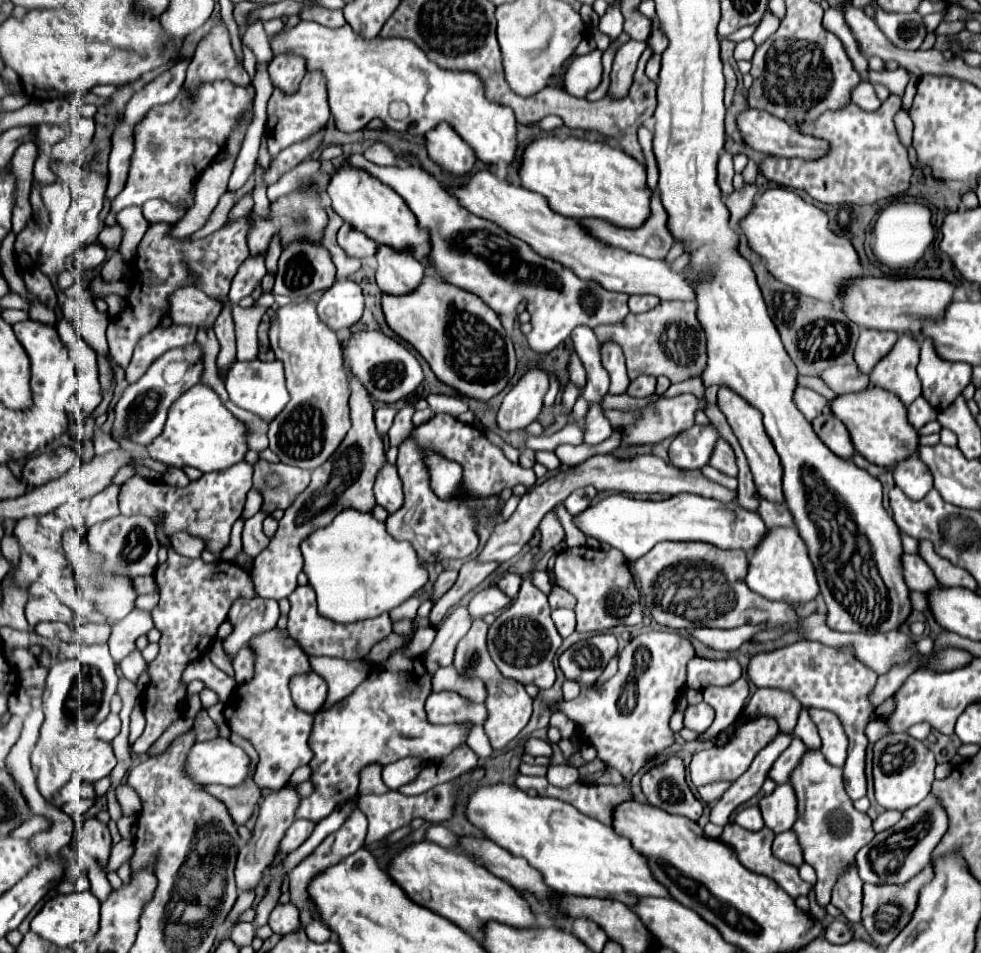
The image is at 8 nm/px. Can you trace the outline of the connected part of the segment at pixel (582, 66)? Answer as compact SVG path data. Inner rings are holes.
M593 50L585 56L577 56L567 74L565 74L565 90L575 98L585 98L591 90L601 84L603 66L601 66L601 50Z

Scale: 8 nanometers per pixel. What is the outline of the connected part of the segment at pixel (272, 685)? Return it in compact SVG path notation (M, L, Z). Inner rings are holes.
M277 626L263 634L255 634L247 646L255 652L253 678L235 686L231 698L225 704L223 716L229 730L249 740L259 754L255 784L259 788L279 790L287 784L293 770L307 764L311 758L307 738L311 732L313 716L295 710L289 692L291 678L311 672L311 664L299 642L291 638L287 630L279 630Z

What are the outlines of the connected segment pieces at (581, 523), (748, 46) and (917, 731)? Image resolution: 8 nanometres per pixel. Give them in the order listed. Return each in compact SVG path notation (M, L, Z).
M609 494L597 504L591 504L579 516L573 518L573 524L589 538L595 538L611 548L623 552L625 558L637 560L647 554L657 542L675 540L675 542L711 542L723 550L743 548L751 552L763 534L767 532L765 522L757 512L741 508L737 502L723 504L713 498L703 498L695 494L675 494L659 502L643 502L627 498L623 494Z
M743 40L743 42L737 42L737 46L735 46L734 50L734 58L736 61L751 60L751 50L755 50L755 44L753 44L753 40Z
M919 722L919 724L913 724L913 726L907 730L907 734L913 736L913 738L917 738L917 740L925 740L927 734L929 734L929 730L931 730L931 726L929 726L927 722Z

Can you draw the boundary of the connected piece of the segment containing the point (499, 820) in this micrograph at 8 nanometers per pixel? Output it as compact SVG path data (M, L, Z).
M499 782L479 786L471 792L465 816L487 840L499 844L513 856L525 858L531 868L541 872L543 882L555 892L619 898L627 906L631 898L639 898L639 894L663 894L669 898L667 888L651 878L647 860L637 854L627 840L615 836L611 826L587 818L567 802L529 796L513 784Z

